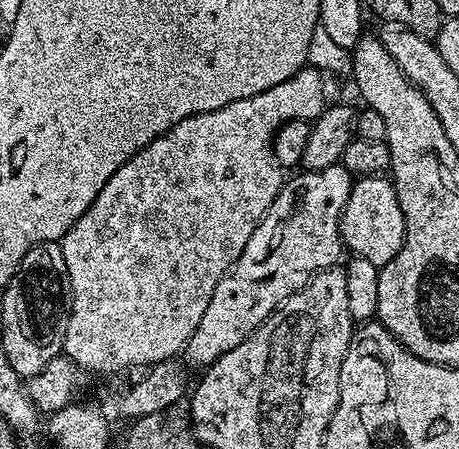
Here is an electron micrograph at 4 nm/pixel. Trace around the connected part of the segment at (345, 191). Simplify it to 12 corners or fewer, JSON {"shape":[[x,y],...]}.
{"shape":[[339,164],[289,177],[182,354],[207,368],[341,261]]}

